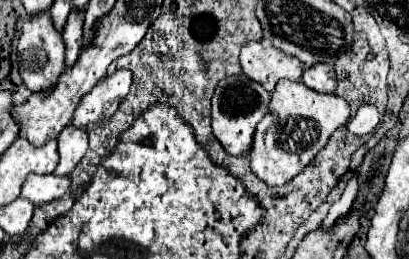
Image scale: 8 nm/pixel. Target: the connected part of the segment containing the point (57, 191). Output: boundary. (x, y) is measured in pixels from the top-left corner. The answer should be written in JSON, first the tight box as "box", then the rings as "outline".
{"box":[20,175,70,207],"outline":[[[28,175],[20,197],[28,199],[34,207],[42,207],[60,199],[70,185],[68,177],[54,177],[54,175]]]}

